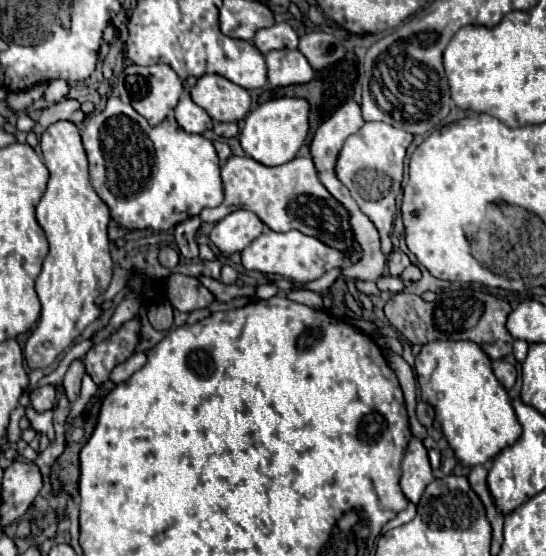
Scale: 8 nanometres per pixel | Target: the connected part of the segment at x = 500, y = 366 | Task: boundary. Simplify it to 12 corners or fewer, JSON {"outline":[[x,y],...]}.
{"outline":[[505,360],[491,364],[503,388],[511,390],[517,380],[515,366]]}

